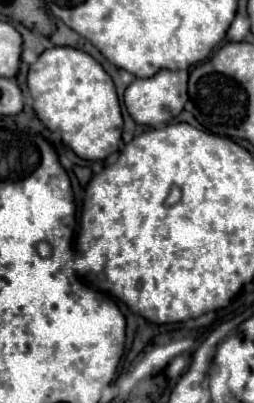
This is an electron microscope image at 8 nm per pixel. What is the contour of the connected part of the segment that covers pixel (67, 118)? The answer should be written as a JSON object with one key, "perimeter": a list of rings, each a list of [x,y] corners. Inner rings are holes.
{"perimeter":[[[52,47],[30,65],[26,82],[38,119],[50,131],[58,131],[80,159],[104,161],[118,151],[122,137],[120,103],[110,75],[96,59],[74,47]]]}

